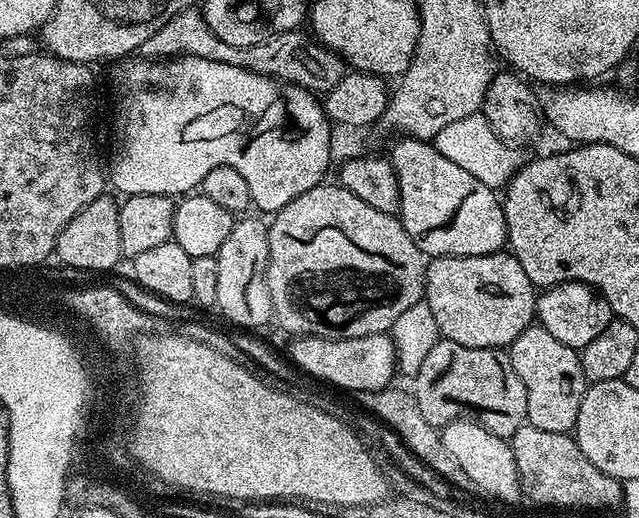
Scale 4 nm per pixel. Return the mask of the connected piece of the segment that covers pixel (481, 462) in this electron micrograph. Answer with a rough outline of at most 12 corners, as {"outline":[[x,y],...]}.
{"outline":[[471,420],[440,436],[477,491],[522,498],[514,452]]}

